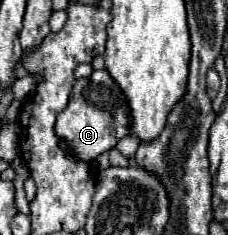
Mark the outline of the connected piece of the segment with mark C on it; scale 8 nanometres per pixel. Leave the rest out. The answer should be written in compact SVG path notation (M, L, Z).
M93 71L91 77L75 81L69 97L69 105L57 115L57 123L55 123L55 135L65 155L71 155L83 163L91 163L101 153L111 151L119 143L119 133L117 135L111 133L111 119L113 119L113 129L115 131L121 129L121 137L129 135L131 111L123 91L113 81L113 77L107 71Z

